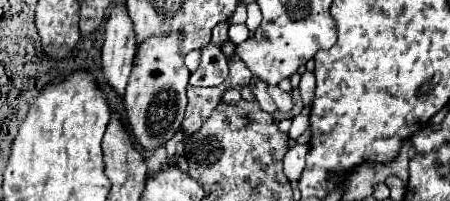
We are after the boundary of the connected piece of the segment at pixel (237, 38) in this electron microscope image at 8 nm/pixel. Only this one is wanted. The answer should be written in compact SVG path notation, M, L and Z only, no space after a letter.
M241 23L241 25L231 25L231 27L229 27L229 39L231 39L235 45L239 45L241 41L245 41L247 37L249 37L249 29L247 29L245 23Z

